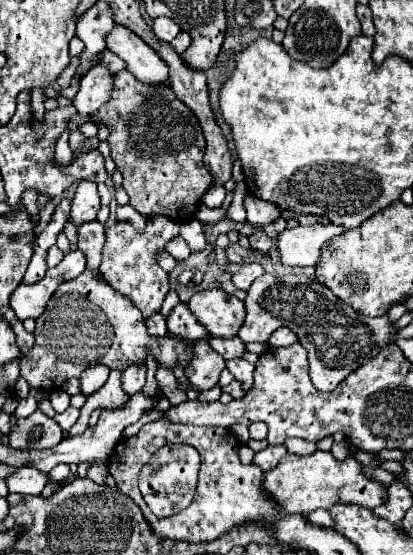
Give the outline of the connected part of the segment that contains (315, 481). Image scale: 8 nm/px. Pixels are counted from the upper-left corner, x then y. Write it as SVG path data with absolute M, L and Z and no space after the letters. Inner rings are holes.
M315 451L311 455L287 453L281 463L265 473L263 487L271 493L287 513L307 515L313 509L329 509L335 503L357 503L375 509L387 501L387 489L363 473L363 465L355 457L343 461L335 459L329 451Z

